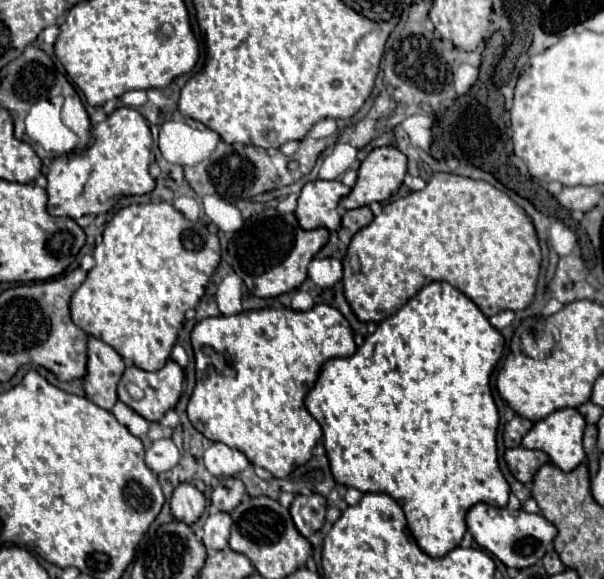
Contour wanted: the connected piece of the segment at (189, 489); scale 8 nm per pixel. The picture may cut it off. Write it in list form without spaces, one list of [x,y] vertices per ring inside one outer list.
[[[182,482],[180,486],[176,486],[170,498],[172,516],[184,524],[194,524],[204,512],[204,506],[206,506],[204,494],[190,482]]]

